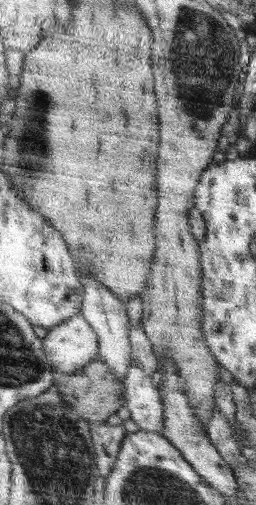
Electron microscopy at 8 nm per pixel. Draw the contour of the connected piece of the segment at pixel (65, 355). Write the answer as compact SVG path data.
M83 313L48 331L44 346L61 373L78 373L101 359L99 335Z

